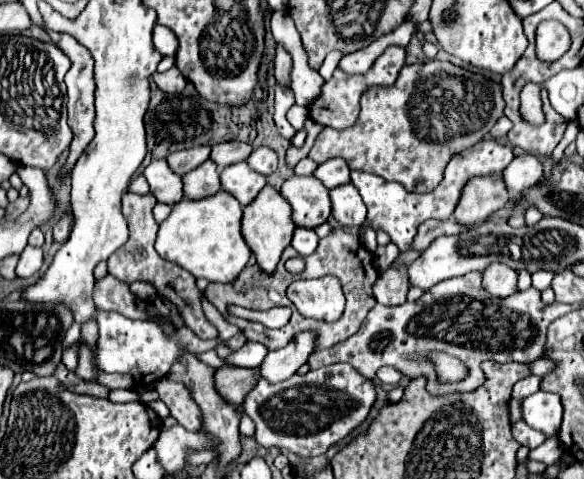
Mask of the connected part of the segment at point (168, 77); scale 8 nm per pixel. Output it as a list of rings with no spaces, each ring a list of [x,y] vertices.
[[[173,66],[171,70],[163,72],[163,74],[155,72],[155,74],[153,74],[153,80],[155,80],[155,84],[157,84],[163,92],[169,92],[169,94],[181,92],[181,90],[185,88],[185,78],[183,78],[183,74],[181,74],[175,66]]]

